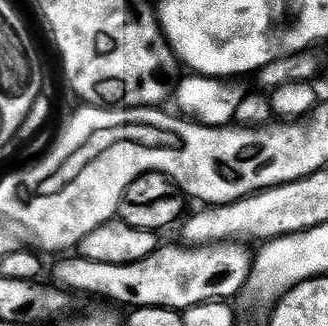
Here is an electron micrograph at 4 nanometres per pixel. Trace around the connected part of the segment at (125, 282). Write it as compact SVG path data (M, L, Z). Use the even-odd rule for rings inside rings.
M221 242L184 248L160 246L148 258L131 264L109 264L75 258L62 260L54 268L54 276L63 289L72 288L103 296L118 304L127 304L127 309L172 308L185 310L203 304L205 300L229 301L244 287L249 278L252 252L242 242Z

